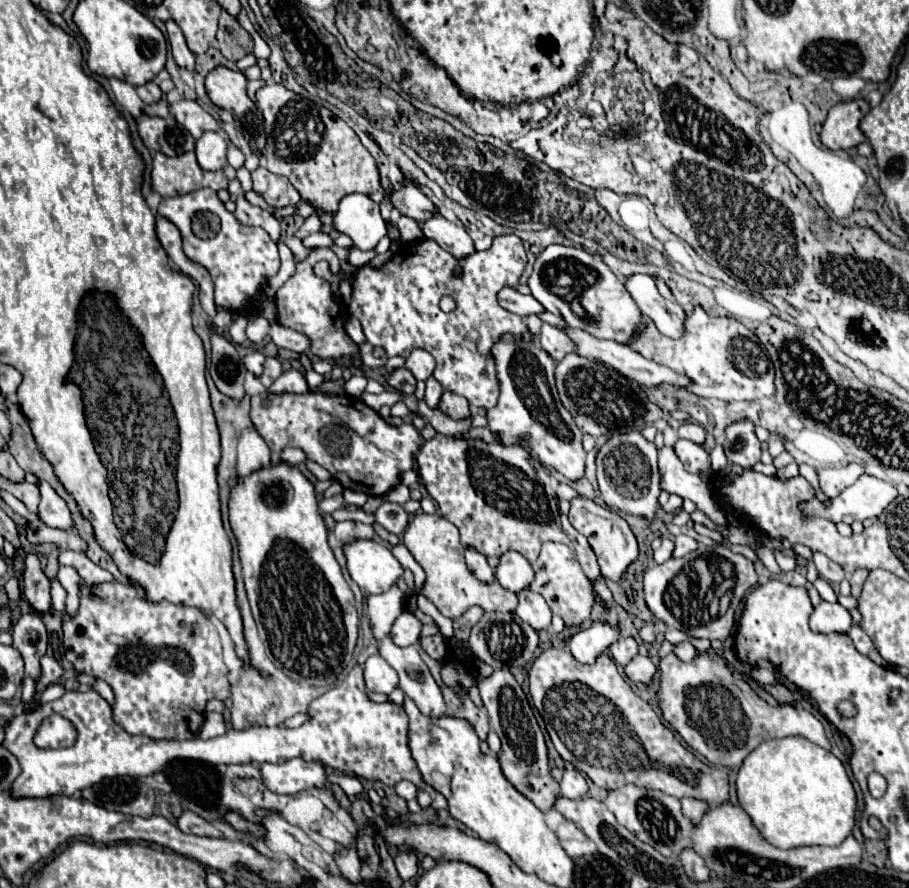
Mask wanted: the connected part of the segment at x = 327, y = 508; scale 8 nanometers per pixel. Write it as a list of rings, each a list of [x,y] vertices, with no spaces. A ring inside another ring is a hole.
[[[338,493],[338,495],[334,495],[334,497],[324,497],[324,499],[320,501],[320,509],[322,509],[324,513],[334,513],[334,511],[340,509],[342,505],[344,505],[342,493]]]

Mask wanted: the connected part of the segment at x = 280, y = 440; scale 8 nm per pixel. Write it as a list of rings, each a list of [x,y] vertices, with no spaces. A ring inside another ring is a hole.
[[[308,393],[308,395],[274,395],[270,409],[262,409],[262,395],[252,397],[252,423],[256,425],[258,433],[264,437],[268,447],[274,453],[280,453],[284,447],[300,447],[308,459],[322,465],[330,475],[346,489],[364,491],[366,495],[384,495],[390,487],[400,483],[400,473],[414,467],[414,453],[420,449],[420,435],[412,423],[402,423],[400,427],[394,427],[386,423],[374,409],[370,409],[362,399],[352,399],[348,395],[324,395],[324,393]],[[356,409],[364,409],[372,413],[372,429],[370,435],[362,435],[356,429],[350,427],[350,421],[356,421],[356,415],[360,415]]]

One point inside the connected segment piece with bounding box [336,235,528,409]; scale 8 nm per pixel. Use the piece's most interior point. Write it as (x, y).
(398, 305)

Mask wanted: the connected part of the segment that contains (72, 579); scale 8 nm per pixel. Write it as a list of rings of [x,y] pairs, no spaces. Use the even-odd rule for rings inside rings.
[[[60,565],[58,569],[58,581],[62,583],[62,587],[68,591],[68,599],[66,599],[66,609],[70,615],[76,613],[78,609],[78,587],[80,587],[80,575],[74,567],[66,567],[66,565]]]

